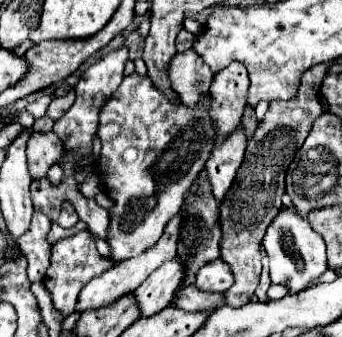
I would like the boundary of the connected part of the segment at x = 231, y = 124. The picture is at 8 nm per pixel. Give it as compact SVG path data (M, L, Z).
M231 62L227 68L213 74L211 118L219 124L219 132L223 136L231 134L241 124L241 116L247 106L247 88L249 80L243 64Z

